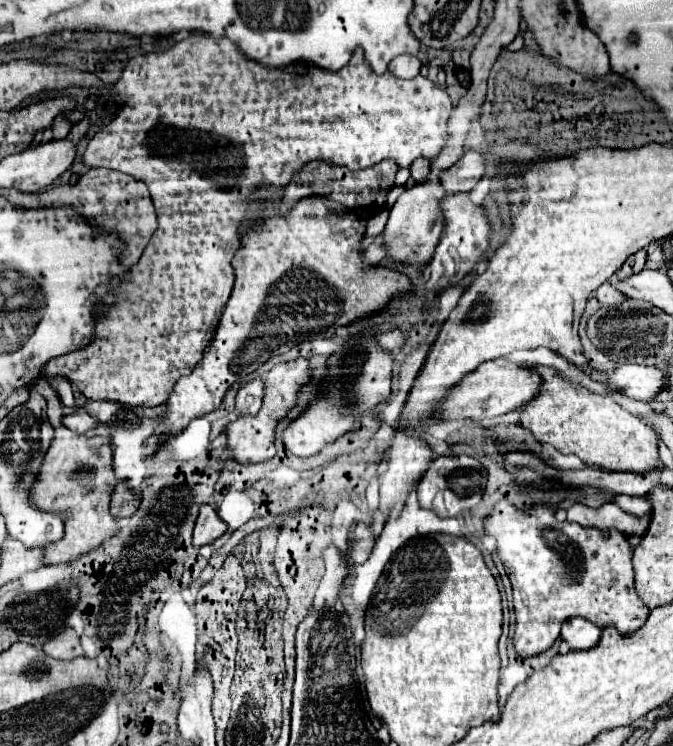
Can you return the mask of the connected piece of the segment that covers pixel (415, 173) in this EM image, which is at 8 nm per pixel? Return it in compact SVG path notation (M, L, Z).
M418 160L418 162L414 162L414 166L410 166L410 174L412 174L414 182L422 182L422 180L426 180L428 174L430 174L430 162L426 162L426 160Z

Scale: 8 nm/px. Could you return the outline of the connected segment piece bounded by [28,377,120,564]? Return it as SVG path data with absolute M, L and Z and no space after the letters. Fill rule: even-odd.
M38 378L28 386L28 390L46 396L46 400L48 400L48 420L54 428L54 440L50 444L50 450L44 458L38 480L34 484L32 500L34 500L36 506L42 506L44 510L62 512L62 518L66 522L66 540L72 540L70 536L80 532L78 542L58 542L54 546L44 548L46 550L46 562L50 562L50 564L72 562L72 560L80 558L82 554L88 554L88 552L100 548L104 542L114 538L120 530L120 520L110 514L110 494L112 494L114 484L116 484L114 470L112 470L110 426L102 422L102 424L94 426L92 430L88 430L86 434L76 434L76 432L68 430L62 424L64 406L58 398L58 392L54 390L54 386L51 386L46 378ZM92 436L100 436L104 440L104 444L100 448L92 448L90 442L88 442ZM82 464L88 464L88 468L82 468ZM90 528L94 528L94 540L90 540Z

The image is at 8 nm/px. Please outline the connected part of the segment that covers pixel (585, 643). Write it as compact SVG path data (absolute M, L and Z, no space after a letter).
M570 618L562 624L562 640L568 642L572 650L590 650L598 644L602 630L584 618Z

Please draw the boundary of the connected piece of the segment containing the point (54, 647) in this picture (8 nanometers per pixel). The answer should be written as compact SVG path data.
M64 628L58 636L48 640L44 644L44 652L50 654L52 658L60 658L60 660L72 660L72 658L84 654L82 646L80 646L80 638L74 632L74 628Z

